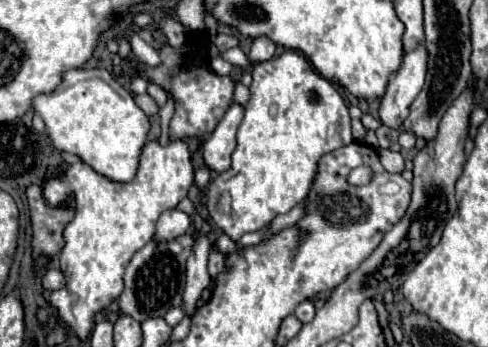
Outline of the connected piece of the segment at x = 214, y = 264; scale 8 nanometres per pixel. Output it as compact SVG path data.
M211 251L208 259L208 271L211 272L213 278L217 278L217 274L223 270L229 268L229 262L227 262L227 256L219 251Z

